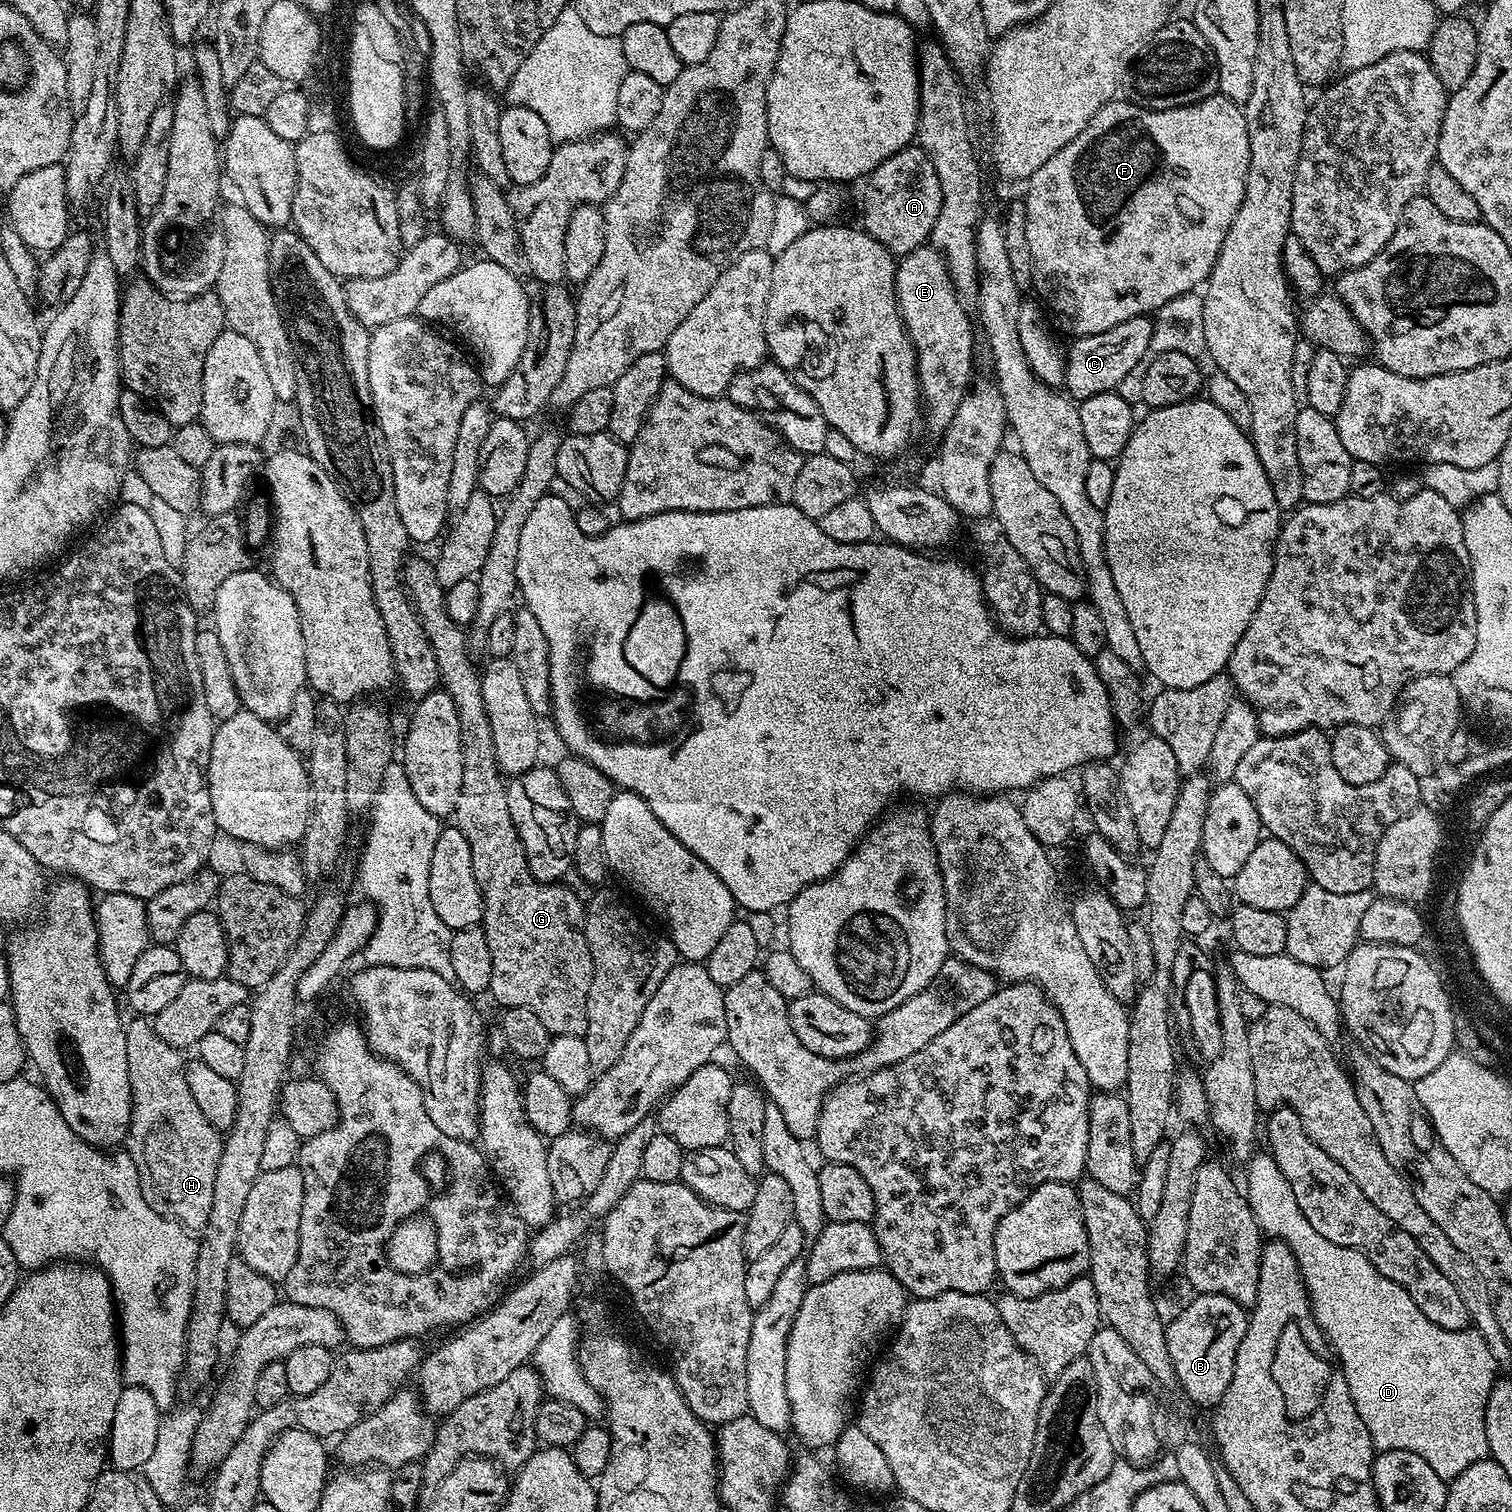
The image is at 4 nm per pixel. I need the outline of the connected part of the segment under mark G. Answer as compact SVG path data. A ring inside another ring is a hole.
M409 559L404 565L404 590L408 594L409 600L416 608L416 613L420 615L422 630L426 630L426 638L430 638L430 646L434 646L434 658L438 658L438 670L440 671L440 682L443 691L450 693L454 698L454 704L458 710L458 726L462 729L462 794L458 794L458 806L454 813L454 827L462 830L466 834L466 842L470 842L470 862L474 862L474 878L480 887L480 893L484 899L484 918L482 927L486 934L486 942L490 942L490 958L492 959L492 977L490 978L490 996L500 1003L501 1009L505 1008L529 1008L538 1014L538 1019L542 1021L542 1026L551 1032L553 1036L583 1036L588 1019L586 1018L586 998L590 994L590 982L592 981L592 959L590 958L590 946L586 942L584 933L584 914L586 911L585 901L579 900L575 896L577 893L571 887L567 888L567 883L557 882L554 884L542 884L530 874L530 866L526 862L526 854L522 842L518 838L518 830L514 826L514 818L510 818L510 802L506 802L505 777L500 771L496 755L494 754L494 734L490 734L490 718L486 718L486 702L482 702L482 686L480 685L480 672L472 665L472 660L468 657L470 640L466 635L465 629L454 622L454 618L448 616L444 593L446 589L441 584L436 583L436 565L431 559L415 560Z

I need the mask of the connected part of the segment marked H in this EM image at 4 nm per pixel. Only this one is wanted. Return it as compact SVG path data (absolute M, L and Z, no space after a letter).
M132 1018L127 1021L126 1066L130 1070L130 1090L132 1091L132 1113L128 1123L126 1151L138 1170L140 1189L146 1202L160 1216L176 1221L189 1230L203 1230L210 1218L210 1206L214 1202L214 1174L218 1174L218 1162L222 1158L224 1141L221 1129L214 1127L198 1110L190 1086L186 1086L186 1063L181 1049L171 1048L144 1018Z

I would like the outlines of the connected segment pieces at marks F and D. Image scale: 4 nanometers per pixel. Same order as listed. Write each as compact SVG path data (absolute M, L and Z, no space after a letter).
M1217 94L1197 104L1170 110L1150 110L1127 98L1109 100L1102 106L1102 110L1098 110L1098 114L1094 114L1094 118L1090 118L1086 130L1082 130L1082 134L1078 134L1074 142L1066 142L1066 146L1062 146L1062 150L1058 150L1058 154L1054 154L1050 162L1038 166L1038 170L1034 170L1034 174L1026 182L1028 193L1022 196L1022 201L1026 214L1026 237L1033 258L1035 295L1043 301L1053 317L1056 315L1060 319L1060 324L1069 332L1069 337L1079 338L1102 334L1135 316L1154 314L1166 302L1187 292L1197 291L1214 270L1214 262L1218 258L1218 250L1222 250L1226 230L1230 230L1230 222L1234 222L1238 206L1242 206L1249 166L1250 138L1244 109L1230 98Z
M1253 1151L1246 1167L1242 1188L1250 1210L1265 1237L1290 1246L1304 1278L1314 1318L1334 1353L1340 1373L1346 1378L1346 1386L1350 1386L1350 1398L1354 1398L1358 1418L1362 1418L1372 1435L1373 1449L1380 1452L1410 1450L1430 1462L1430 1470L1445 1482L1462 1474L1466 1466L1485 1459L1489 1451L1484 1433L1484 1407L1492 1385L1498 1379L1498 1365L1483 1336L1475 1330L1442 1330L1442 1326L1430 1322L1430 1318L1414 1306L1414 1298L1410 1298L1398 1282L1390 1282L1390 1278L1381 1276L1358 1250L1322 1238L1322 1234L1310 1226L1306 1214L1302 1214L1298 1198L1294 1198L1294 1190L1290 1190L1290 1182L1286 1182L1282 1170L1278 1170L1278 1162L1274 1162L1271 1152Z

